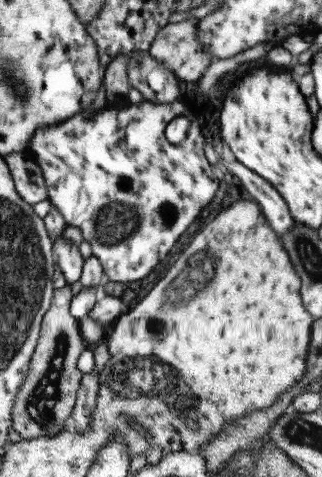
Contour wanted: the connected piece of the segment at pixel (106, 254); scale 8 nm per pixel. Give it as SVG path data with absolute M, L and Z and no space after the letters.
M143 99L138 104L130 103L127 105L105 105L100 106L95 114L92 114L92 105L78 111L74 116L70 116L65 122L54 124L53 126L44 126L38 128L32 137L28 139L28 146L26 152L30 154L31 158L38 164L38 168L42 170L44 176L44 184L46 186L47 200L58 210L58 214L62 216L66 226L78 228L82 232L84 242L88 242L91 246L91 256L98 260L102 267L104 279L112 282L134 282L144 278L164 256L166 252L174 246L174 242L180 238L180 234L192 224L192 220L198 216L198 212L214 198L219 184L219 180L214 177L211 165L206 161L202 147L207 139L206 131L203 131L198 123L191 122L191 129L189 139L180 142L180 144L172 144L164 138L164 128L174 118L186 117L188 113L186 107L181 100L176 100L170 103L153 103Z

